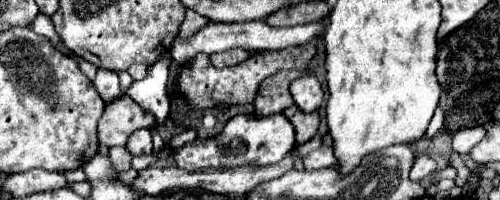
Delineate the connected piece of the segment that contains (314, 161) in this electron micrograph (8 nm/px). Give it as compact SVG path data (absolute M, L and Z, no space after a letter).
M321 147L317 151L311 151L303 159L303 163L305 163L305 169L315 171L315 169L323 169L323 167L335 165L337 163L337 157L333 157L333 147Z

